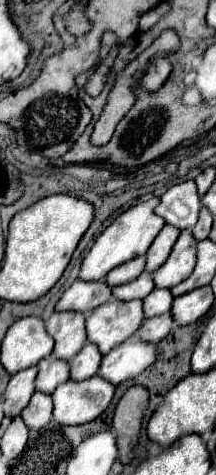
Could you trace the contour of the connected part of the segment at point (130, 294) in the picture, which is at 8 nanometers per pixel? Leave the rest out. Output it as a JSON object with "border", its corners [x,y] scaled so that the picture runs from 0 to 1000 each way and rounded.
{"border":[[[685,573],[648,577],[648,585],[630,585],[620,594],[593,594],[593,598],[565,598],[565,602],[528,602],[519,606],[519,623],[537,632],[657,632],[676,619],[694,619],[713,611],[713,598],[704,598],[704,581]]]}

